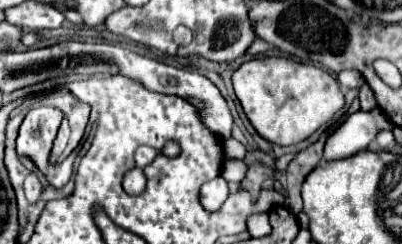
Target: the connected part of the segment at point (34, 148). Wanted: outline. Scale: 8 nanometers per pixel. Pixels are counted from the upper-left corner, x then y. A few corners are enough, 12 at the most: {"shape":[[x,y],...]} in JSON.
{"shape":[[37,107],[17,137],[17,155],[45,175],[47,143],[57,135],[61,111]]}

